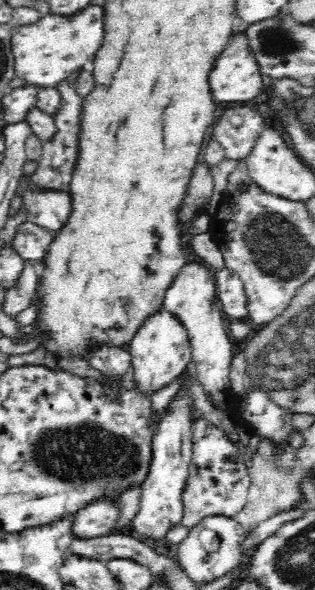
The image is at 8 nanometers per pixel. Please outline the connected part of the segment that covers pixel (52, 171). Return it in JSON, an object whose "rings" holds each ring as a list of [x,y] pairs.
{"rings":[[[68,80],[62,82],[56,89],[61,94],[61,107],[53,115],[57,133],[51,141],[43,143],[42,156],[37,160],[38,168],[34,174],[28,177],[28,188],[32,191],[68,192],[73,172],[77,167],[80,152],[79,134],[81,131],[83,97],[79,96]]]}

